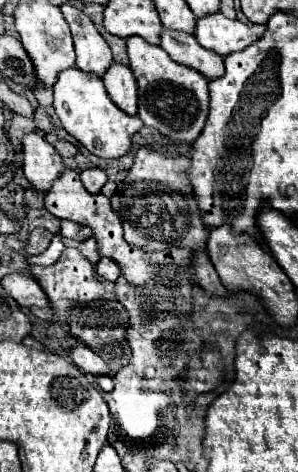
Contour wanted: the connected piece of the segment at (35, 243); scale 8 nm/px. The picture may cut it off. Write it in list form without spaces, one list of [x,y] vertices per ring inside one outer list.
[[[41,227],[35,228],[30,234],[26,244],[27,254],[34,256],[45,251],[49,247],[52,237],[53,234],[47,230]]]

